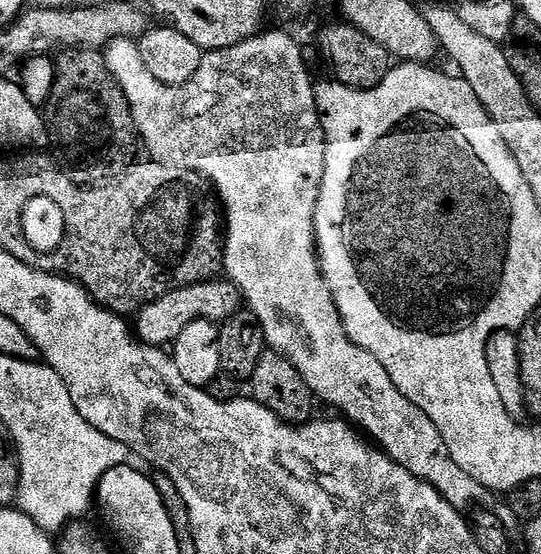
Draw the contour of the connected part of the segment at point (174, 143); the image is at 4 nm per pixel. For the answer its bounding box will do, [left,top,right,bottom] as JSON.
[106,30,490,510]

